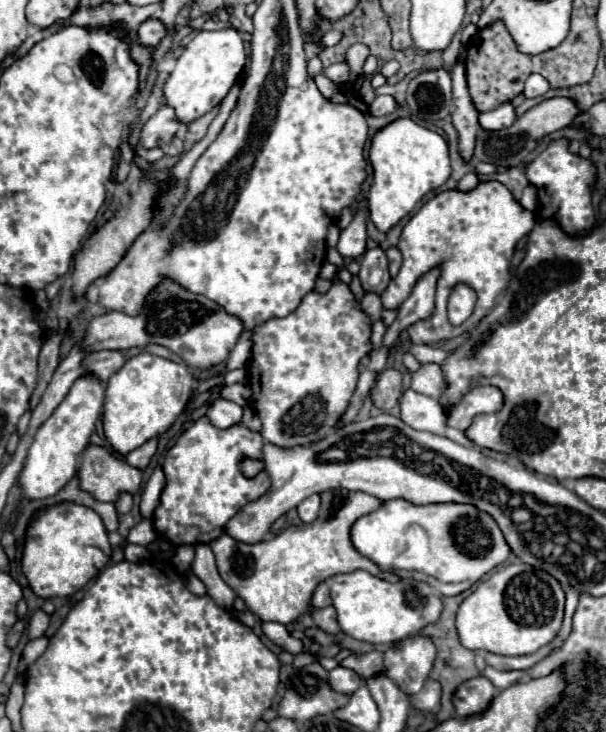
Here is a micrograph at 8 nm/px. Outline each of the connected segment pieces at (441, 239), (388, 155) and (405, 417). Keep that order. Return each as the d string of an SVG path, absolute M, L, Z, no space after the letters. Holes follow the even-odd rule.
M481 180L473 190L443 190L427 200L405 224L397 248L403 254L399 274L389 282L381 294L385 310L397 310L411 294L413 286L433 268L439 268L435 312L429 320L417 322L409 328L413 344L429 344L435 340L451 340L469 332L493 306L497 296L505 290L511 260L521 236L529 234L535 220L533 212L521 208L507 186L497 180ZM457 284L467 284L477 294L475 314L461 326L451 326L447 318L447 298Z
M397 118L373 134L369 162L373 166L373 180L367 194L367 212L381 232L387 232L405 218L425 194L445 184L451 174L447 142L443 136L415 124L411 118Z
M407 390L401 398L401 420L415 430L427 430L427 432L433 432L439 436L447 436L461 446L477 448L459 430L445 424L443 408L439 406L439 402L435 398Z

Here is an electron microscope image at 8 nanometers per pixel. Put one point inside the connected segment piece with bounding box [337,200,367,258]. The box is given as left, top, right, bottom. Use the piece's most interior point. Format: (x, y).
(353, 241)

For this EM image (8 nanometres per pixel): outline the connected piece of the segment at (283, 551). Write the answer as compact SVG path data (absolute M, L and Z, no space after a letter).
M353 492L333 518L317 518L309 524L291 526L281 534L253 546L241 544L231 536L221 534L213 542L219 574L245 600L247 608L263 622L295 622L301 614L307 612L311 594L319 582L325 582L327 578L341 572L367 570L373 576L379 572L375 562L363 558L363 554L351 546L351 526L355 524L355 518L375 512L379 506L383 506L383 500L371 494Z

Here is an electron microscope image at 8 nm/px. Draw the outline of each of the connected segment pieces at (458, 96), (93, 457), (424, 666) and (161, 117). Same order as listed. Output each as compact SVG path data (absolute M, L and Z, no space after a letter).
M457 60L451 68L451 78L453 78L453 124L459 132L459 150L463 158L473 156L473 144L475 144L475 134L479 130L477 122L477 108L471 102L469 90L467 90L467 74L465 74L465 64Z
M87 446L79 464L81 488L101 502L115 502L121 492L135 494L141 488L143 472L117 460L107 448Z
M409 636L383 654L383 672L401 692L417 694L435 660L435 646L423 636Z
M163 104L157 114L153 114L141 132L141 146L143 148L163 148L169 146L175 138L181 122L175 118L175 110Z

